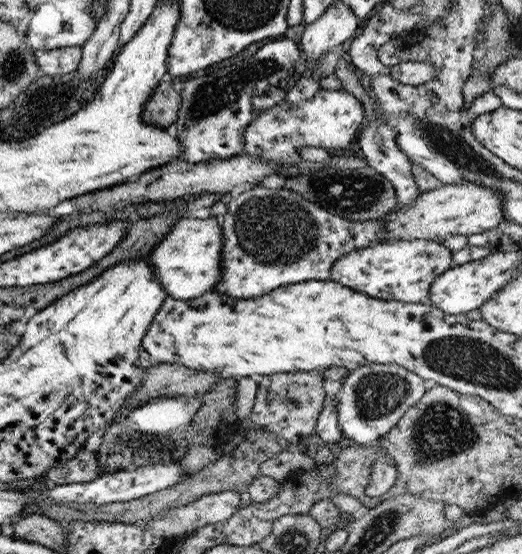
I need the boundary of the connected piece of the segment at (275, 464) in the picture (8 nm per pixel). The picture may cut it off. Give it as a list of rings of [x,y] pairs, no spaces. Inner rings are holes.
[[[285,447],[277,455],[269,458],[261,464],[261,474],[283,482],[284,479],[293,471],[300,468],[315,468],[315,461],[305,453],[292,453]]]

